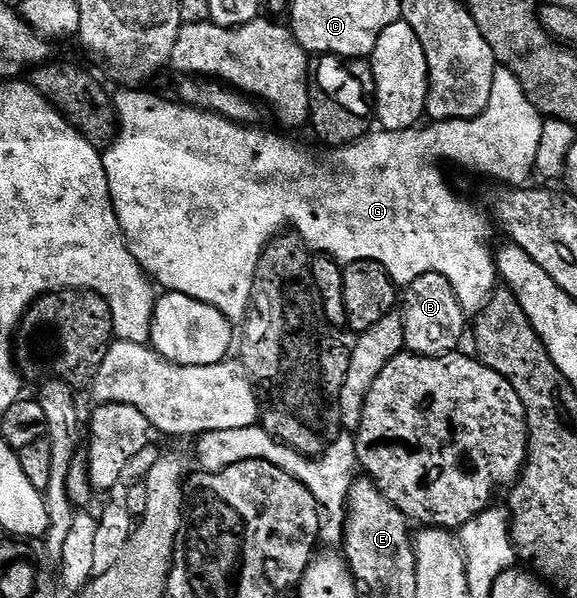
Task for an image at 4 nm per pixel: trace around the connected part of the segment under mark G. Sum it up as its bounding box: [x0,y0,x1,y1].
[102,68,545,324]

